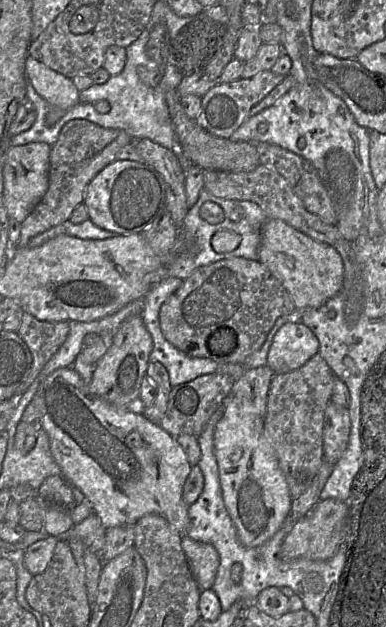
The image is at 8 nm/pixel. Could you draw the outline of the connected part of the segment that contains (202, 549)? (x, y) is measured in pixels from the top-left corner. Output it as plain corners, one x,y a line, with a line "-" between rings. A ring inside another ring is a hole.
187,534
183,535
182,548
199,587
211,589
220,563
216,548
209,543
193,540

